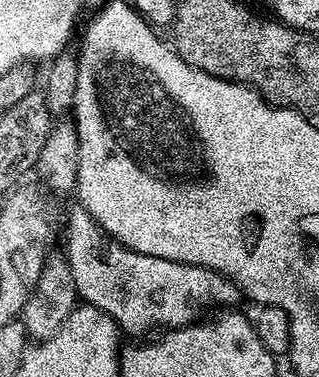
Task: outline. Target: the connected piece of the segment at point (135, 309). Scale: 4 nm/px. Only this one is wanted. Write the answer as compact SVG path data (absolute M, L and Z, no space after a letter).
M74 208L65 224L63 255L75 274L77 295L84 303L103 310L126 337L145 338L158 330L186 328L202 315L204 308L233 306L242 299L241 289L223 274L139 254L105 233L84 208Z

